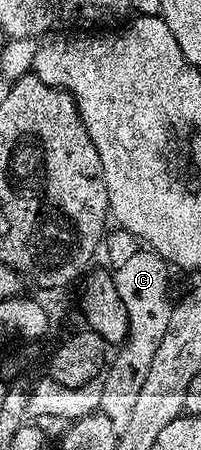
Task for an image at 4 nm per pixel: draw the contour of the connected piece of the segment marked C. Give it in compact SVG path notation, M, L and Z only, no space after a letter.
M147 248L137 250L132 254L125 263L113 269L112 279L118 291L118 296L122 299L122 304L126 307L128 318L128 337L119 347L120 352L117 354L113 364L105 371L104 389L102 391L102 400L99 409L101 413L111 421L111 424L117 432L126 428L130 421L131 412L138 400L139 393L142 392L143 381L150 370L150 363L154 358L154 352L157 351L158 344L161 343L162 337L166 334L166 328L169 327L170 316L172 315L173 303L168 298L168 270L169 263L159 254L152 252Z

